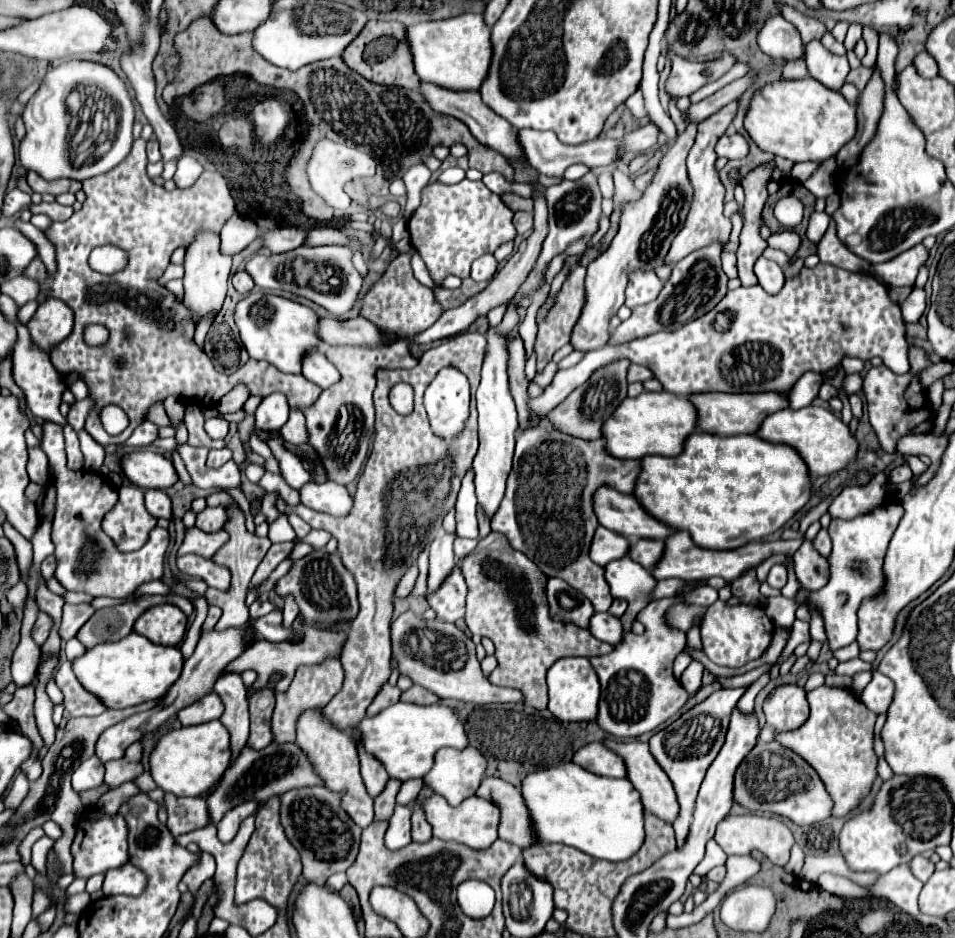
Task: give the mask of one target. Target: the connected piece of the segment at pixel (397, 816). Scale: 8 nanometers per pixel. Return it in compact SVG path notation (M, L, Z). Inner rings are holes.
M397 805L389 819L389 827L385 833L385 847L397 851L407 847L409 843L411 843L411 809Z

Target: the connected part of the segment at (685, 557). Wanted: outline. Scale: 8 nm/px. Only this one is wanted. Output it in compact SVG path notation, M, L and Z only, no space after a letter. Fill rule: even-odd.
M675 531L665 539L665 551L659 559L659 563L653 567L653 577L657 577L657 581L661 579L683 579L683 581L705 581L709 577L723 577L725 581L733 581L737 579L741 573L745 573L751 567L757 567L765 557L769 557L771 553L795 553L801 545L801 539L793 539L793 541L775 541L775 543L747 543L743 547L737 549L727 549L727 551L711 551L711 549L703 549L697 547L689 533L685 531Z

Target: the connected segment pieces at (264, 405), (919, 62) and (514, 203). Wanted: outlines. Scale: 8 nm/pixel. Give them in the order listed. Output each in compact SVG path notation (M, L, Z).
M271 393L261 401L255 411L255 425L261 431L277 431L285 425L289 413L287 397L283 393Z
M917 53L913 59L913 67L921 77L937 77L937 63L927 53Z
M505 193L505 197L501 197L501 201L513 211L533 211L533 201L517 197L517 195L511 195L511 193Z

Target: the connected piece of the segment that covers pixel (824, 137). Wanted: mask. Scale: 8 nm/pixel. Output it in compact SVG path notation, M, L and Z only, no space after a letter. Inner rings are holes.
M779 79L755 91L743 119L743 127L761 151L797 161L825 161L833 157L853 135L857 127L855 107L839 91L831 91L819 81Z

